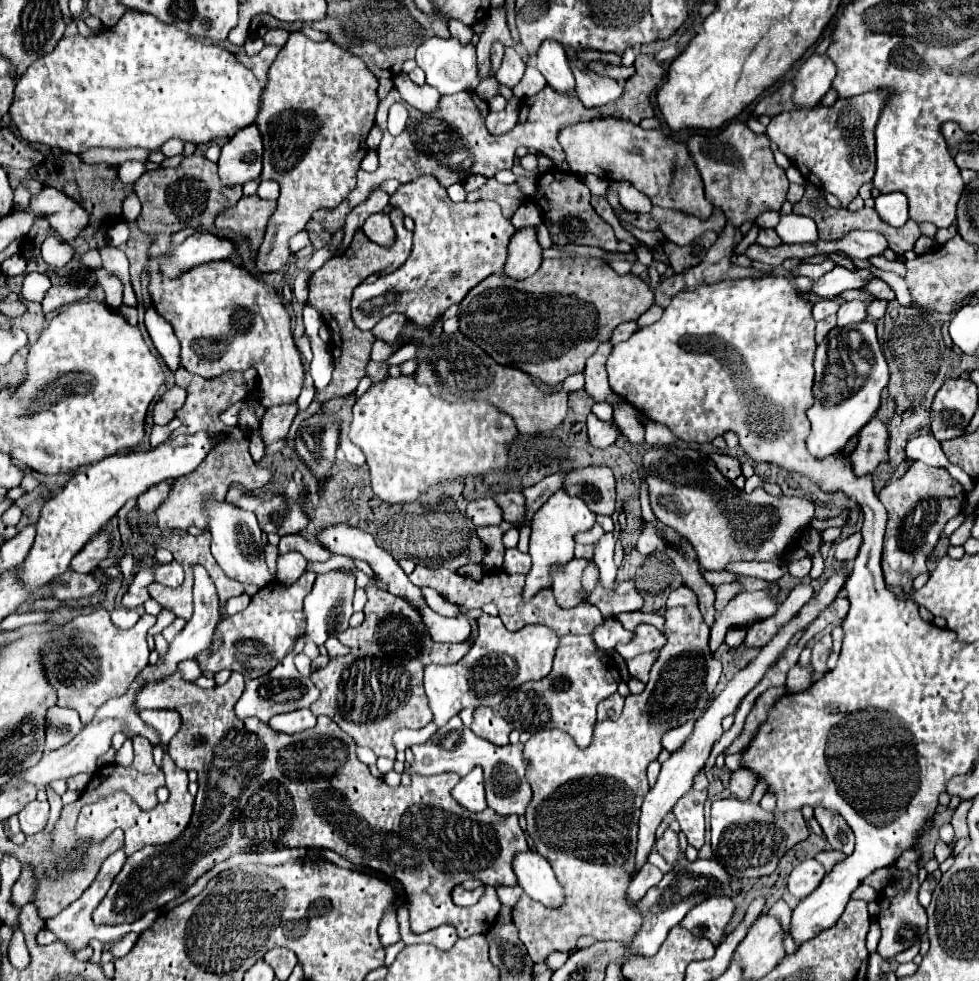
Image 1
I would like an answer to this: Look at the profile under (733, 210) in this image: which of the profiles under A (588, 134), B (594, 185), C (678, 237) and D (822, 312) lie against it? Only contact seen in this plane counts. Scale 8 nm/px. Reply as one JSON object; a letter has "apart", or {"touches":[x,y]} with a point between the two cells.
{"A":{"touches":[700,174]},"B":"apart","C":{"touches":[722,211]},"D":"apart"}

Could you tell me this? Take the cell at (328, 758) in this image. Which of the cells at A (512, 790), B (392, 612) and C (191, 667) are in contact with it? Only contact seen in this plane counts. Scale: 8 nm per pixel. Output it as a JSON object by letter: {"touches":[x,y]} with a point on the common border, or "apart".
{"A":{"touches":[437,773]},"B":{"touches":[340,727]},"C":{"touches":[184,678]}}

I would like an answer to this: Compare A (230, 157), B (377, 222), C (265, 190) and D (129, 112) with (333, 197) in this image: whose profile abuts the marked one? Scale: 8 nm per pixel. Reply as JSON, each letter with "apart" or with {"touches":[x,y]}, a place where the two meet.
{"A":{"touches":[262,145]},"B":"apart","C":{"touches":[278,185]},"D":{"touches":[259,101]}}

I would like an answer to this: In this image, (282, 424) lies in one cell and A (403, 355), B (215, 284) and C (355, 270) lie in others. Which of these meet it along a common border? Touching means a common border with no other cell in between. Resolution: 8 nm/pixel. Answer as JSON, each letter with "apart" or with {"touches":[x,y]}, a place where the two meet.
{"A":"apart","B":{"touches":[281,403]},"C":{"touches":[290,425]}}

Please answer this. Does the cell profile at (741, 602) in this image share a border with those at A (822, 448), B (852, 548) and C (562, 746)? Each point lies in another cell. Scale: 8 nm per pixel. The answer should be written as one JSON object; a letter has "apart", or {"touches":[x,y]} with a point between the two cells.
{"A":"apart","B":"apart","C":{"touches":[708,641]}}

